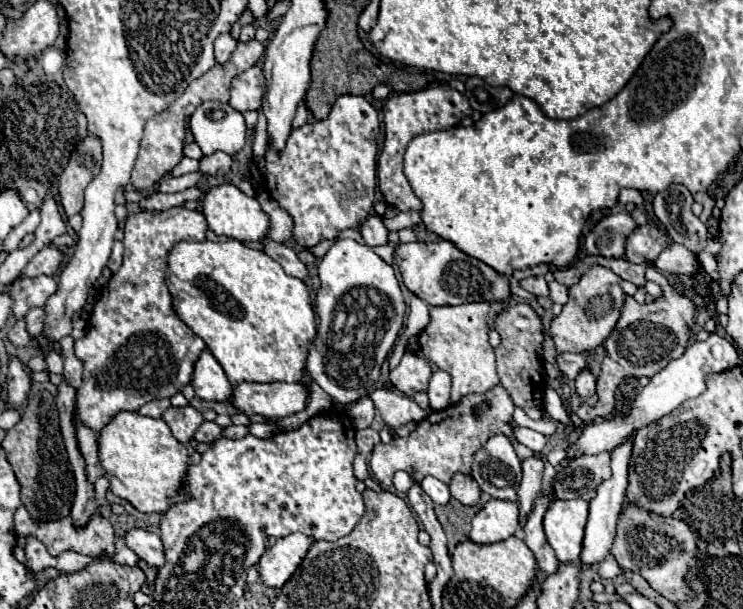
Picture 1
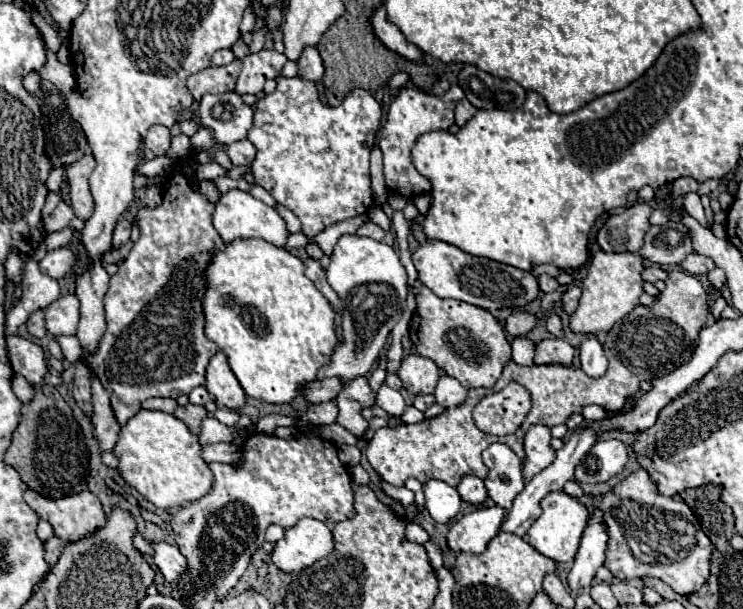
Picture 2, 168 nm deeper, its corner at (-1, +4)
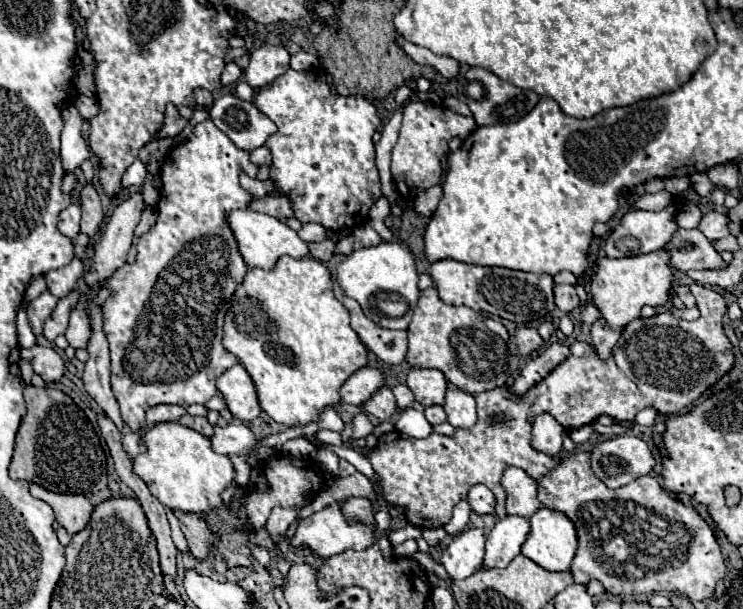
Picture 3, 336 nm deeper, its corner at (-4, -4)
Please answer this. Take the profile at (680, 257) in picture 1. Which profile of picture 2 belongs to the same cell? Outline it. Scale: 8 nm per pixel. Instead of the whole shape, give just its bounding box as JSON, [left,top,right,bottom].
[679,254,715,274]

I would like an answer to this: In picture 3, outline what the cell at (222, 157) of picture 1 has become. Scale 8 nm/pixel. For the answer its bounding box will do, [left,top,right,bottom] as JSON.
[250,146,272,166]

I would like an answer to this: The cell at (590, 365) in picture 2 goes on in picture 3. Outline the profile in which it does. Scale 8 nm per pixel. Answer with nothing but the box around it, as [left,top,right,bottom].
[592,318,620,358]

